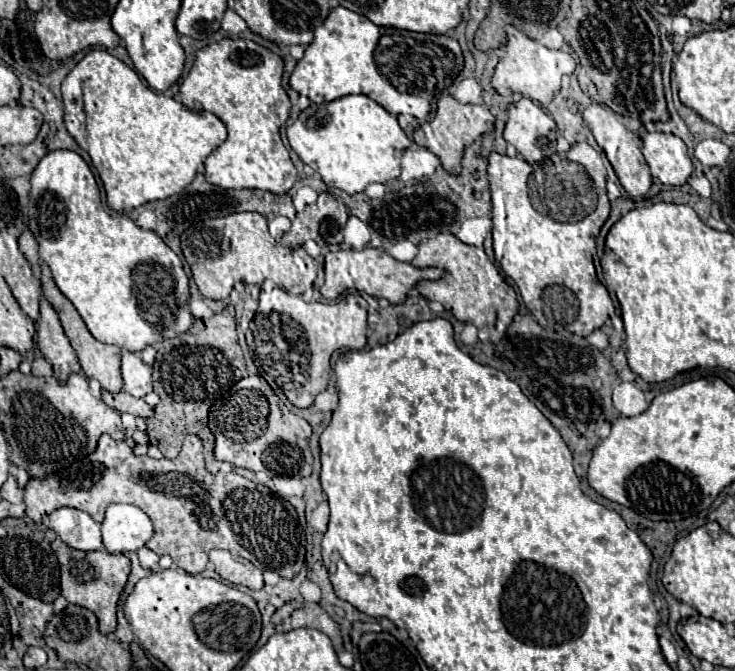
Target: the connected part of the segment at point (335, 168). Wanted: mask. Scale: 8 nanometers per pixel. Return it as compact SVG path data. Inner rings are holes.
M346 95L330 103L310 105L288 127L288 143L296 155L322 177L328 187L342 189L348 195L364 191L370 183L388 183L400 177L400 155L410 147L410 139L400 129L396 117L366 95Z

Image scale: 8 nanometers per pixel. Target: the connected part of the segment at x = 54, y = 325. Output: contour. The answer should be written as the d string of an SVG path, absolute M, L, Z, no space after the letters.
M44 301L40 305L40 321L38 321L36 341L38 341L42 355L54 369L54 377L60 383L66 383L66 379L72 371L70 367L72 367L72 363L76 363L76 353L74 353L68 337L64 335L64 329L60 325L56 311L52 309L52 305L48 301Z

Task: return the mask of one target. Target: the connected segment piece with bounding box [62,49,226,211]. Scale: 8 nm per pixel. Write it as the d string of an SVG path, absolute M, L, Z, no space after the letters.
M92 49L90 53L86 53L86 57L66 75L66 79L62 81L62 101L64 101L64 125L68 129L68 133L74 137L74 141L84 149L88 151L90 159L92 159L92 165L96 167L102 183L104 183L104 191L106 191L106 197L108 197L108 207L114 209L114 211L132 211L140 205L146 205L146 203L152 203L152 201L160 201L160 199L166 199L170 195L176 195L180 191L184 191L186 185L192 183L192 179L196 177L198 173L198 167L200 163L204 163L204 159L218 147L224 143L226 139L226 125L212 113L206 113L206 111L190 111L186 109L182 103L170 99L170 97L164 97L152 89L148 89L142 79L136 75L136 71L132 71L126 63L122 63L120 59L112 57L108 51L104 49Z

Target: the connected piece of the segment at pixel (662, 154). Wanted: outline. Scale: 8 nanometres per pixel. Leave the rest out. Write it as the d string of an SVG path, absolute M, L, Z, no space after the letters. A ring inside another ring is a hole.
M648 133L642 153L650 165L652 177L660 179L664 185L680 187L694 171L684 141L672 133Z

